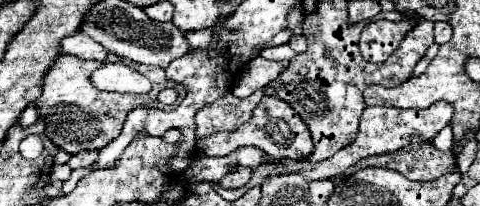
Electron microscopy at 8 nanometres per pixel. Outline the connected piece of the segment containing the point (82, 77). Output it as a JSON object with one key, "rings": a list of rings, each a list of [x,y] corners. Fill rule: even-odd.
{"rings":[[[109,54],[103,62],[95,62],[95,60],[79,60],[73,56],[59,56],[55,60],[55,64],[45,72],[43,76],[43,84],[41,84],[43,92],[41,96],[35,100],[35,108],[39,112],[39,118],[45,122],[45,136],[61,150],[69,152],[69,154],[77,154],[79,150],[99,150],[105,144],[109,144],[113,138],[119,136],[121,126],[127,118],[127,112],[133,110],[133,106],[139,104],[149,104],[153,108],[167,108],[165,104],[161,104],[157,100],[157,92],[163,88],[175,88],[179,92],[179,100],[185,98],[185,86],[177,84],[173,86],[173,80],[165,78],[163,68],[155,68],[155,66],[143,66],[143,64],[135,64],[123,58],[115,58],[113,54]],[[107,62],[123,62],[129,68],[141,72],[143,76],[147,76],[153,82],[153,90],[147,92],[147,96],[131,96],[131,94],[119,94],[119,92],[103,92],[97,90],[91,84],[91,72],[101,68]]]}

